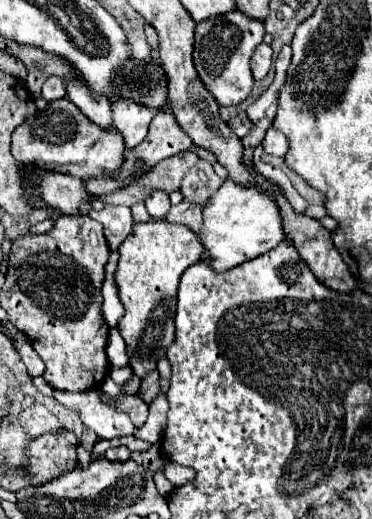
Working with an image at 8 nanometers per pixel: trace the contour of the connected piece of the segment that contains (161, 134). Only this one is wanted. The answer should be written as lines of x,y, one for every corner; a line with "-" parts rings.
158,110
150,122
150,132
148,132
146,140
140,146
136,146
134,150
128,150
126,166
122,170
118,170
118,174
110,174
108,178
118,180
118,178
136,176
136,174
140,174
140,168
148,170
148,168
156,166
160,160
180,154
180,152
188,150
190,146
192,146
192,138
178,126
174,114
166,112
166,110

